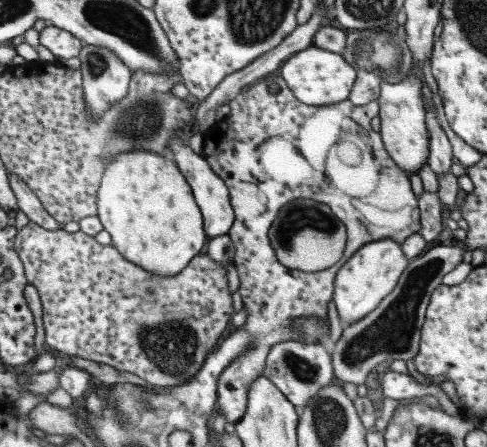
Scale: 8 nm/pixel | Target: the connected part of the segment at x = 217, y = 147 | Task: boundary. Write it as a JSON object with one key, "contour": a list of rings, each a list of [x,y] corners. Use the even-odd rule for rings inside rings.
{"contour":[[[268,72],[266,77],[258,79],[242,92],[239,92],[238,96],[229,102],[229,108],[230,115],[219,122],[216,130],[204,135],[202,156],[208,160],[212,170],[228,184],[230,196],[232,196],[232,206],[236,208],[236,224],[229,234],[236,248],[233,262],[240,279],[237,295],[243,300],[249,313],[241,328],[254,336],[254,345],[250,349],[246,349],[246,353],[242,353],[238,360],[234,360],[233,364],[222,373],[219,381],[216,413],[224,413],[228,423],[236,424],[245,416],[246,410],[249,408],[250,388],[265,372],[265,363],[273,346],[286,341],[293,341],[296,344],[316,342],[314,337],[302,333],[300,329],[294,329],[293,322],[299,317],[315,317],[318,320],[320,318],[327,320],[326,308],[328,308],[330,296],[333,296],[332,280],[336,280],[337,271],[344,264],[344,261],[352,257],[362,244],[372,242],[372,240],[392,238],[394,242],[400,244],[405,238],[418,232],[420,222],[417,199],[410,188],[408,176],[388,156],[379,136],[376,136],[368,128],[369,118],[366,112],[360,107],[354,107],[347,98],[344,102],[336,102],[332,105],[308,106],[294,98],[284,77]],[[270,82],[278,84],[278,92],[270,94],[270,90],[268,90]],[[344,116],[354,120],[363,129],[366,128],[368,140],[370,140],[370,146],[374,152],[374,160],[378,160],[378,184],[366,201],[341,192],[330,182],[322,170],[328,148],[340,136],[340,120]],[[294,198],[308,198],[308,200],[326,204],[334,213],[334,217],[345,225],[346,242],[342,258],[338,259],[338,262],[332,266],[325,268],[324,271],[301,272],[291,270],[278,260],[276,250],[272,248],[270,227],[272,227],[280,209]]]}

